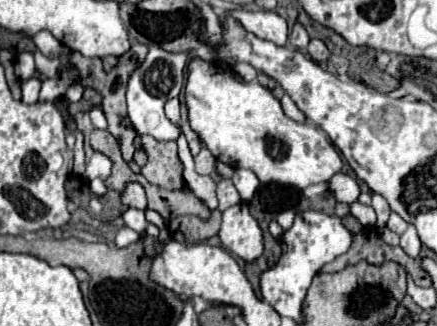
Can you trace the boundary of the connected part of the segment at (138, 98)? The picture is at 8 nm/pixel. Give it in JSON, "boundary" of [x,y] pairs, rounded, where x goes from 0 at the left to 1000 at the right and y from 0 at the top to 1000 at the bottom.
{"boundary":[[[346,138],[327,199],[309,212],[300,230],[300,248],[291,261],[291,334],[295,334],[295,365],[309,390],[314,408],[323,414],[346,414],[359,433],[405,433],[410,396],[396,383],[373,340],[373,322],[387,310],[387,298],[410,298],[423,261],[423,212],[432,193],[432,163],[387,163],[368,150],[364,138]]]}

